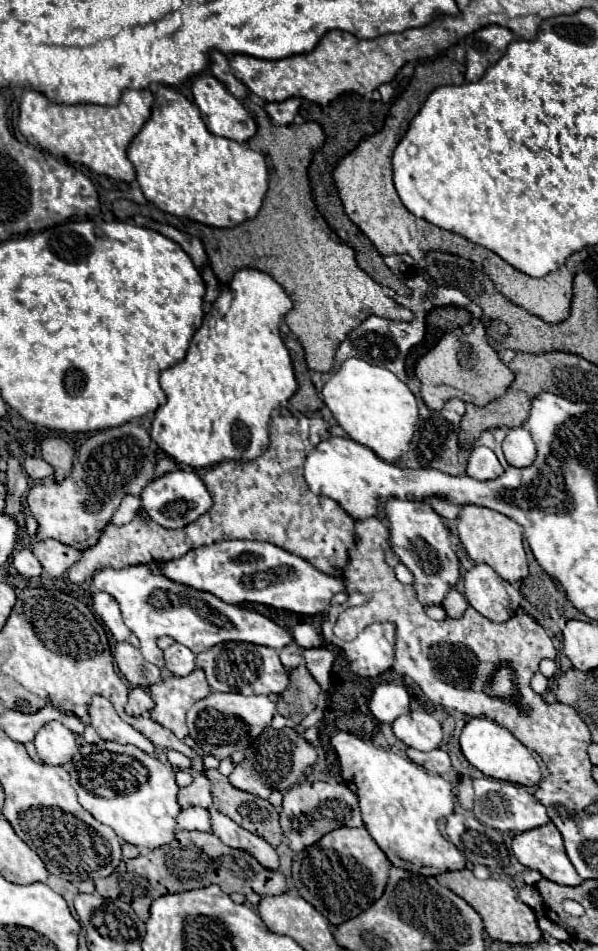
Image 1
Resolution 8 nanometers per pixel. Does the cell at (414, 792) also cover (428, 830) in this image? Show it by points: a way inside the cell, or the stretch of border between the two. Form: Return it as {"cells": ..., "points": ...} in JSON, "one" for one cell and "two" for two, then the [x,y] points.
{"cells":"one","points":[[409,812]]}

